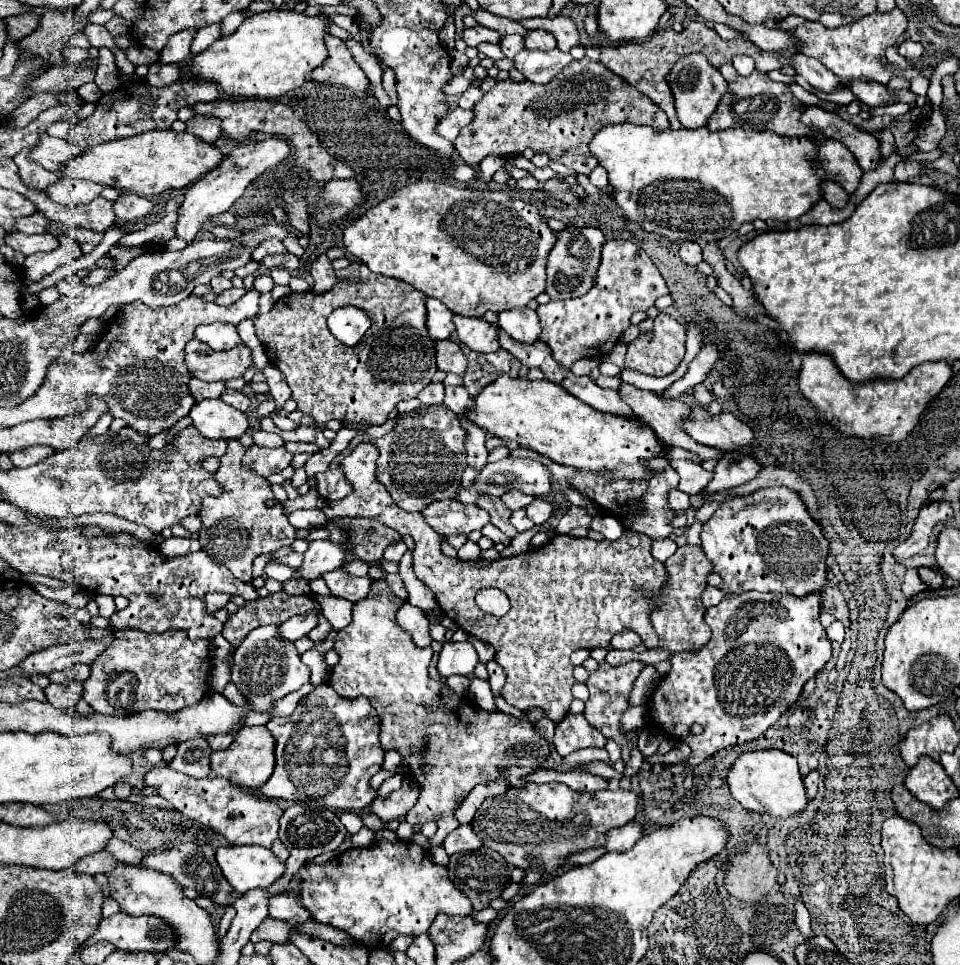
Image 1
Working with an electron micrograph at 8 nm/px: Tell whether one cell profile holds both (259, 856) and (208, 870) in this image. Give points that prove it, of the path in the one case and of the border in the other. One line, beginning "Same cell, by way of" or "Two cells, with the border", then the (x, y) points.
Two cells, with the border (215, 848), (216, 861), (220, 866), (221, 872), (224, 874), (225, 880), (228, 880), (228, 883), (236, 891), (243, 894)

